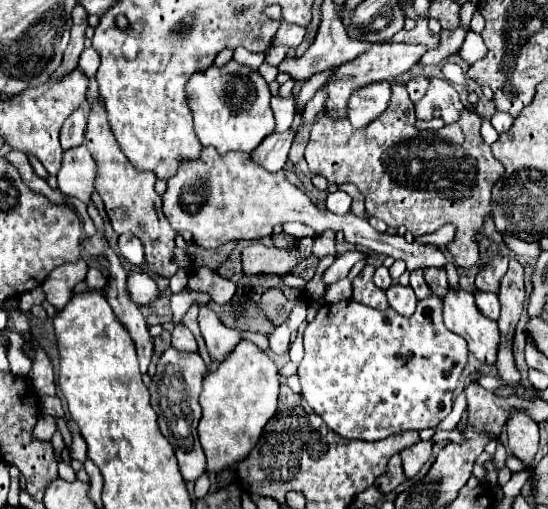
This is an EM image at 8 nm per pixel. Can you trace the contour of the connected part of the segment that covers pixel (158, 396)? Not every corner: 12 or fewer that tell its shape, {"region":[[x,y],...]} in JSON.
{"region":[[168,348],[148,388],[180,474],[206,472],[196,430],[206,364]]}

